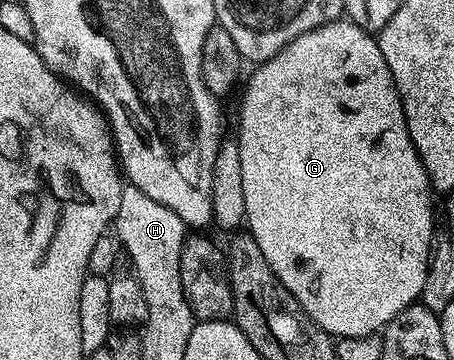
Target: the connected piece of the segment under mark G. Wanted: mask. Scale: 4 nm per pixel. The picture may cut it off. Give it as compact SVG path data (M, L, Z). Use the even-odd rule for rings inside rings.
M349 20L329 22L320 28L312 28L312 32L304 32L304 36L296 36L296 40L292 40L283 50L276 52L276 56L272 56L266 62L261 63L255 70L258 71L250 79L248 79L249 77L245 79L245 82L247 81L246 91L242 94L242 107L238 110L238 139L236 139L236 145L240 152L240 176L244 176L245 225L248 227L248 232L254 237L256 244L260 244L260 252L264 252L264 260L268 260L268 264L272 268L274 275L280 280L280 284L284 284L284 288L288 288L288 292L292 292L292 296L304 308L306 315L321 330L325 330L327 334L337 336L338 338L368 336L369 334L379 333L397 314L404 312L421 299L425 288L426 274L429 271L431 247L435 241L436 234L434 234L434 202L430 199L430 194L432 195L430 175L426 173L424 164L418 155L418 149L414 147L410 134L406 131L402 101L398 95L396 84L392 80L392 72L388 72L388 64L384 64L384 52L380 52L378 39L371 31L362 30L356 23Z

